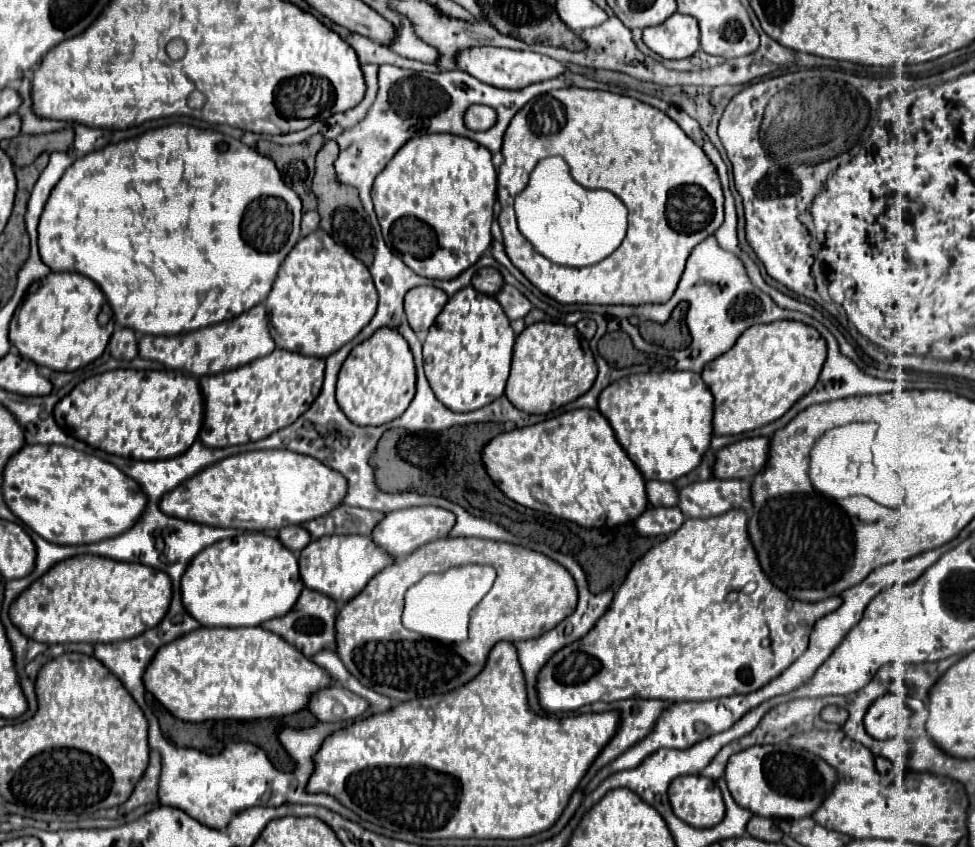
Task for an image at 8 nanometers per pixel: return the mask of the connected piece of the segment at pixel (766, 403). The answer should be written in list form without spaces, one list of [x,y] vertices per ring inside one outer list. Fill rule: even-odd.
[[[773,321],[769,325],[749,327],[733,345],[729,353],[723,353],[711,361],[703,371],[703,381],[715,397],[715,415],[713,415],[713,433],[715,435],[739,435],[743,431],[753,431],[761,425],[767,425],[783,417],[803,395],[807,395],[823,369],[827,357],[827,343],[821,333],[801,321]]]

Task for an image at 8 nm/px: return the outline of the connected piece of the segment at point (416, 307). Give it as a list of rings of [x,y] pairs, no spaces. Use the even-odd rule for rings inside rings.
[[[421,285],[407,291],[405,313],[411,329],[423,335],[433,325],[435,317],[441,313],[445,303],[447,303],[447,295],[433,285]]]

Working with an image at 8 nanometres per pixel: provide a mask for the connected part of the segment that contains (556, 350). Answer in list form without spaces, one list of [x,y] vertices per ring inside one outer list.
[[[535,323],[515,339],[511,375],[507,379],[505,397],[525,413],[549,413],[577,397],[585,395],[597,377],[597,365],[589,343],[573,325]]]

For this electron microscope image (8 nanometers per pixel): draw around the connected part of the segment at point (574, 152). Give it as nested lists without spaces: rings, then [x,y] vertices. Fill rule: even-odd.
[[[557,89],[557,91],[549,91],[537,99],[531,99],[511,121],[511,125],[507,127],[505,131],[505,137],[503,137],[503,163],[499,167],[499,175],[497,175],[497,199],[501,203],[501,213],[499,213],[499,225],[501,225],[501,231],[503,231],[503,243],[505,243],[505,251],[511,259],[511,263],[545,295],[549,295],[551,299],[559,301],[559,303],[589,303],[589,305],[647,305],[647,303],[665,303],[677,289],[677,283],[683,275],[683,269],[685,269],[685,263],[687,263],[687,257],[689,253],[701,243],[705,241],[707,237],[711,237],[723,223],[723,191],[721,191],[721,183],[719,183],[719,175],[713,167],[713,163],[709,161],[709,157],[681,131],[681,127],[669,119],[663,111],[647,105],[647,103],[641,103],[633,97],[625,97],[625,95],[617,95],[617,93],[609,93],[609,91],[593,91],[593,89]],[[553,155],[559,155],[567,161],[567,165],[571,167],[571,175],[573,179],[583,185],[583,187],[589,187],[589,189],[609,189],[613,195],[617,195],[625,207],[629,209],[629,227],[627,227],[627,235],[621,243],[621,247],[617,247],[617,251],[613,251],[613,255],[609,255],[609,259],[603,259],[599,263],[595,263],[593,267],[557,267],[555,263],[549,261],[549,259],[543,257],[543,255],[537,255],[537,249],[531,247],[531,243],[521,235],[521,231],[517,231],[517,219],[515,219],[515,209],[513,209],[513,203],[515,203],[515,197],[519,195],[519,191],[525,189],[525,185],[529,183],[529,175],[533,171],[533,167],[539,163],[539,159],[545,159],[545,157],[553,157]]]

